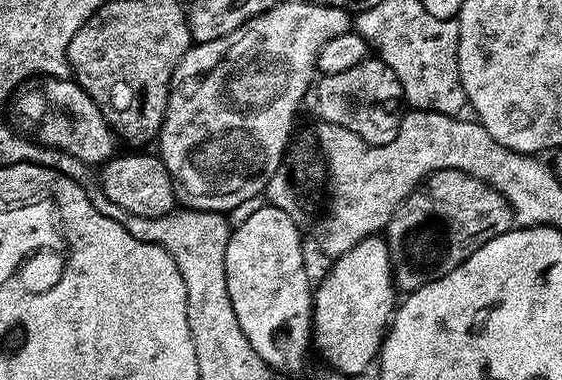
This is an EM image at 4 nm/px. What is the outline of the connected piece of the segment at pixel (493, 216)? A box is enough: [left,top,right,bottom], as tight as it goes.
[385,170,515,292]

